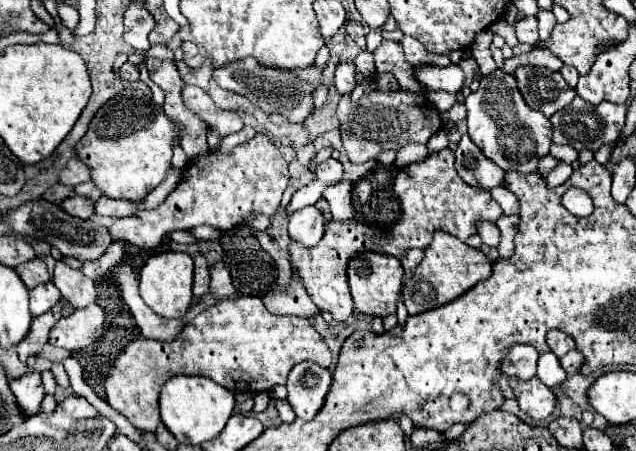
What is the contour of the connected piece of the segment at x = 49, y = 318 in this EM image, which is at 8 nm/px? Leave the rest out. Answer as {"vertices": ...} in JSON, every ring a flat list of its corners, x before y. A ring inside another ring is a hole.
{"vertices":[[62,298,62,300,56,304,56,308,52,308,50,312,42,314,42,316,36,316,36,318,32,320,32,326,30,326,28,336,16,346,16,352,18,352,18,356,20,356,20,362,26,362,30,356,36,356,36,354,42,350,42,346,48,342,48,334,50,334,52,326,58,322,60,310,62,310,64,306,68,306,68,302]]}

